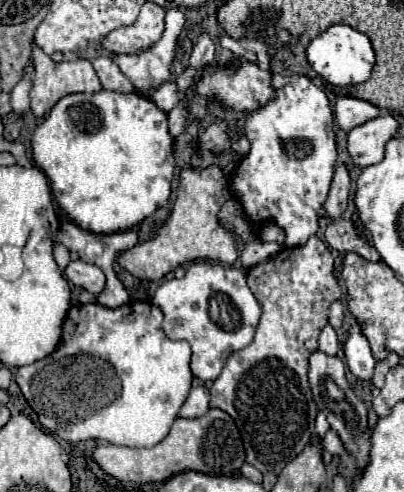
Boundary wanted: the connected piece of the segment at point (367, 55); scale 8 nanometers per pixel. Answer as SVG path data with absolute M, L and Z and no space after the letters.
M333 25L319 37L315 37L307 47L307 59L311 67L331 85L357 85L369 79L373 63L375 63L375 51L371 47L371 41L365 33L351 29L349 25Z

